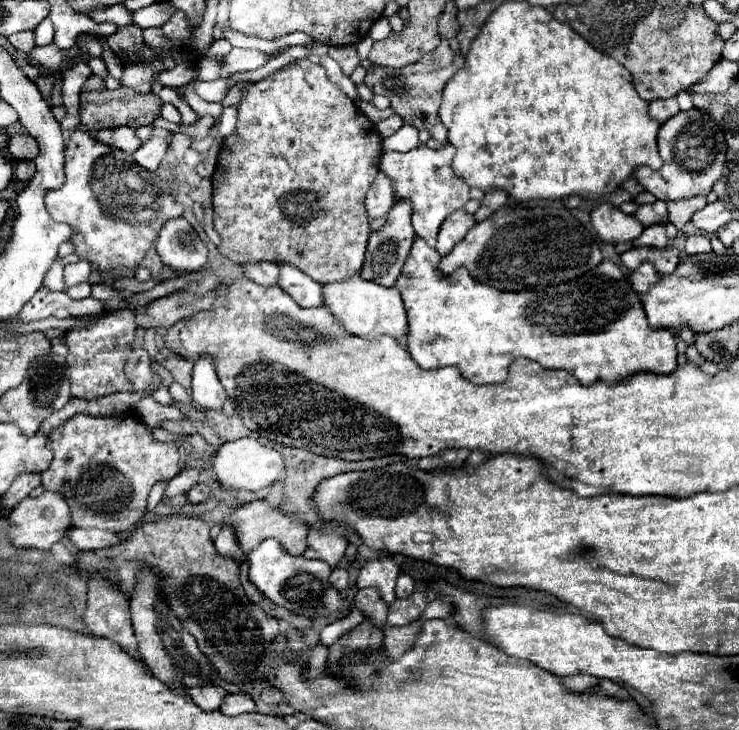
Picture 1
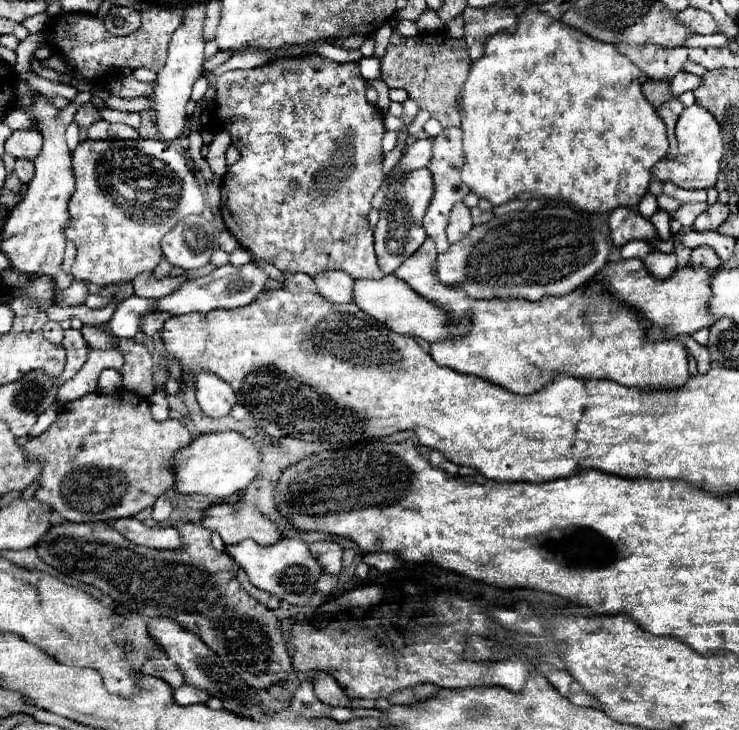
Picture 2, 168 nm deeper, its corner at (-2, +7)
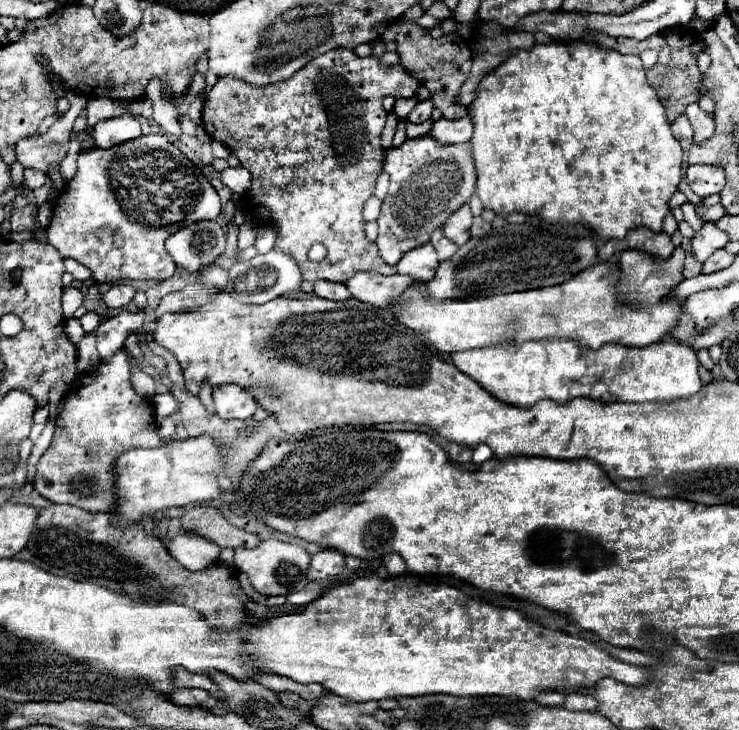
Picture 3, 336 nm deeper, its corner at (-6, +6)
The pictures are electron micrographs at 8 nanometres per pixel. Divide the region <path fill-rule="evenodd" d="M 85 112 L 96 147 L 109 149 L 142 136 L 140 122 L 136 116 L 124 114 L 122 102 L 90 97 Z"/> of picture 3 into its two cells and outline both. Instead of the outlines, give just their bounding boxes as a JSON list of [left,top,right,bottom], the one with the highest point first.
[[86,97,124,127],[91,114,142,149]]

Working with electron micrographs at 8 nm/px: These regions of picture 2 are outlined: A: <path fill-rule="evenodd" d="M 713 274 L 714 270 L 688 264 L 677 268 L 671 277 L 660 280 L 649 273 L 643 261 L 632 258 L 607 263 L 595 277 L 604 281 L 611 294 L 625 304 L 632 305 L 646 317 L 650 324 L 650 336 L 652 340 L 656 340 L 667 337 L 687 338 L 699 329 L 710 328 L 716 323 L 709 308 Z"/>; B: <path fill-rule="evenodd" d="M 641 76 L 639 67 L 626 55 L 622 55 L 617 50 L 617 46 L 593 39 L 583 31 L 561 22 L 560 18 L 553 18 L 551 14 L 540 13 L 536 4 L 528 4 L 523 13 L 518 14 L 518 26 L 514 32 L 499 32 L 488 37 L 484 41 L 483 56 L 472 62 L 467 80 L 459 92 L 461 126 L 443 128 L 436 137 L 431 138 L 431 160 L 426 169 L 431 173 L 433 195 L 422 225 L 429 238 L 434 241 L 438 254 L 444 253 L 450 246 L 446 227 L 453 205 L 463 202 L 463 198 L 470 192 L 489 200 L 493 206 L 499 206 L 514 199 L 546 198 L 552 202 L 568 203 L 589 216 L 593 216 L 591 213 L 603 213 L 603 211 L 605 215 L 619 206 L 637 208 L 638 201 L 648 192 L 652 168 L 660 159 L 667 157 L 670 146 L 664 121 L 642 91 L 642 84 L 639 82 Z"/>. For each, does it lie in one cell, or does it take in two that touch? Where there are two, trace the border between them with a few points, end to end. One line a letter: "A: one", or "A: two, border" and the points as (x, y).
A: one
B: two, border (460, 127), (463, 158), (460, 180), (470, 191)

